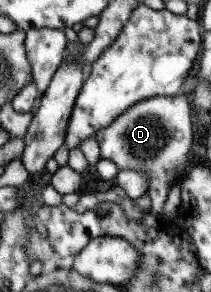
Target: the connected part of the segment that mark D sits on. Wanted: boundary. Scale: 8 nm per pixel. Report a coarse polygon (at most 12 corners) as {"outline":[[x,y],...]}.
{"outline":[[151,97],[94,139],[117,171],[148,177],[161,215],[190,159],[186,97]]}

